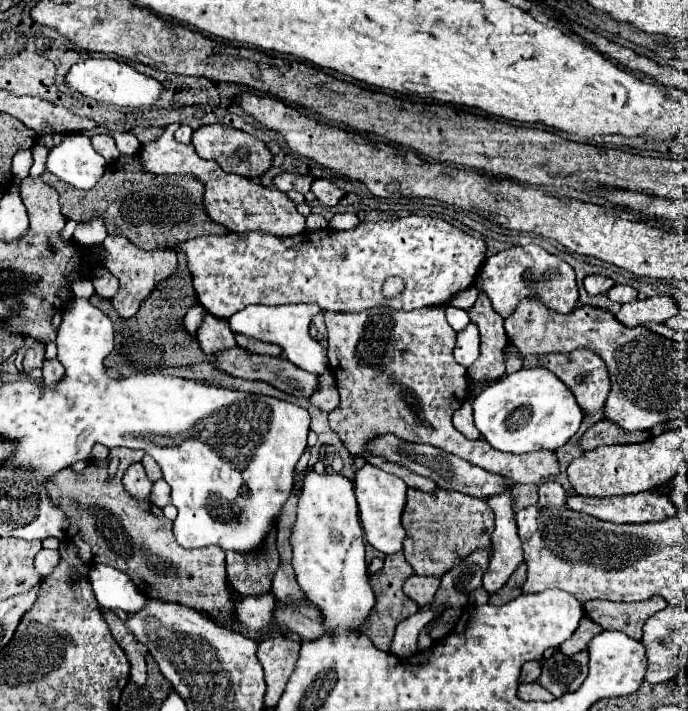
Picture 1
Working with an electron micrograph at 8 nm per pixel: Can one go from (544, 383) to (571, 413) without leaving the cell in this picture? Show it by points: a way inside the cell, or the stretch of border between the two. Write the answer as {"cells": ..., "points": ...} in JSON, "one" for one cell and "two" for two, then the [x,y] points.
{"cells":"one","points":[[553,399]]}

